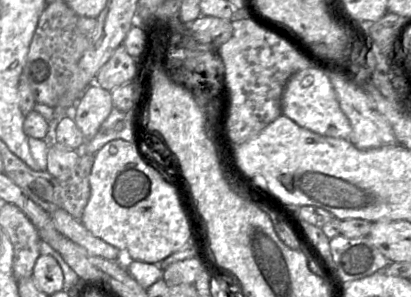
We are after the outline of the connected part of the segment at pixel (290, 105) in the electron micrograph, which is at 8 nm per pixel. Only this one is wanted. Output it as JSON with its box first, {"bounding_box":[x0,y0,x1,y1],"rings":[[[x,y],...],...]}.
{"bounding_box":[281,66,351,139],"rings":[[[312,66],[288,79],[281,97],[281,111],[298,126],[322,136],[348,139],[351,134],[351,124],[340,108],[328,73]]]}

